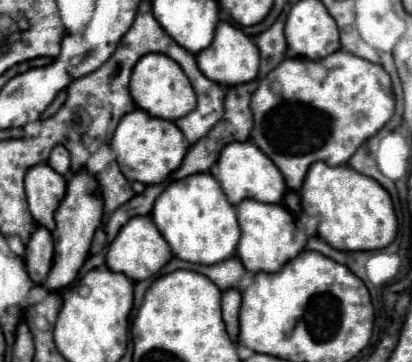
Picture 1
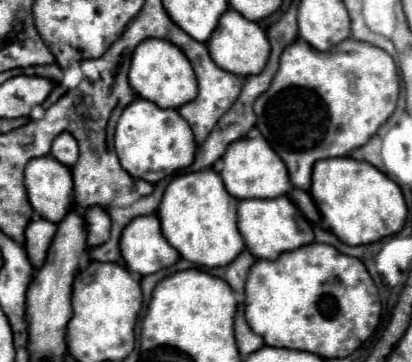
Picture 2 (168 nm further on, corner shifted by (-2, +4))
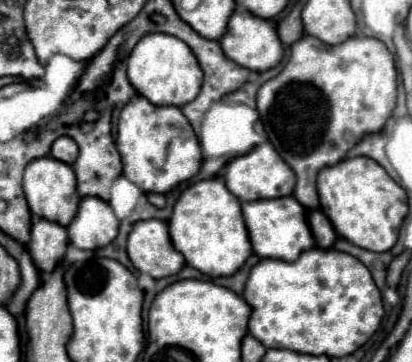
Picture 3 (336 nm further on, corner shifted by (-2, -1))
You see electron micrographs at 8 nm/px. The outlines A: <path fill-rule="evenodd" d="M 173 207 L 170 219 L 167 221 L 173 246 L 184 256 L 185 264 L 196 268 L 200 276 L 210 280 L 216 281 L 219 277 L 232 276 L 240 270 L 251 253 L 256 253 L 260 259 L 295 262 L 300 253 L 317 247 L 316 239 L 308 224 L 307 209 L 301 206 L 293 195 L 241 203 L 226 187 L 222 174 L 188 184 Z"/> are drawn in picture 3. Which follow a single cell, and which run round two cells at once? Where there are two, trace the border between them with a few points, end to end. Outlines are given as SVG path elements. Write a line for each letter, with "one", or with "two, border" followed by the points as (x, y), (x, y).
A: two, border (241, 203), (242, 218), (253, 252)

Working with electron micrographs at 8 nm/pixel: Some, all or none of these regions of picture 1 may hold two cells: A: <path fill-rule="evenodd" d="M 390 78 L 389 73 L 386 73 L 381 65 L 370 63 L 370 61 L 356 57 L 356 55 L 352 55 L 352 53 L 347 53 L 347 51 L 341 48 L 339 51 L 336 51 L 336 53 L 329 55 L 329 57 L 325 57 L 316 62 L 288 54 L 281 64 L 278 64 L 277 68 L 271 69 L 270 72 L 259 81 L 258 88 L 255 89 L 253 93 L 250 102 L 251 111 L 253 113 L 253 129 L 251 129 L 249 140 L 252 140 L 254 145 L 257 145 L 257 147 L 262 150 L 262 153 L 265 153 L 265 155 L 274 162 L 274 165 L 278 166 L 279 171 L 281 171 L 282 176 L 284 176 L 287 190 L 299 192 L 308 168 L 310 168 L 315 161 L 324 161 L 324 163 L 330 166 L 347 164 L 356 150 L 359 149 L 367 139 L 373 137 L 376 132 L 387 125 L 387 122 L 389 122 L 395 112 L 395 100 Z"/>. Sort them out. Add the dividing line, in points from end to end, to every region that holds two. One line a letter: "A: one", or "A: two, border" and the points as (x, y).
A: one

